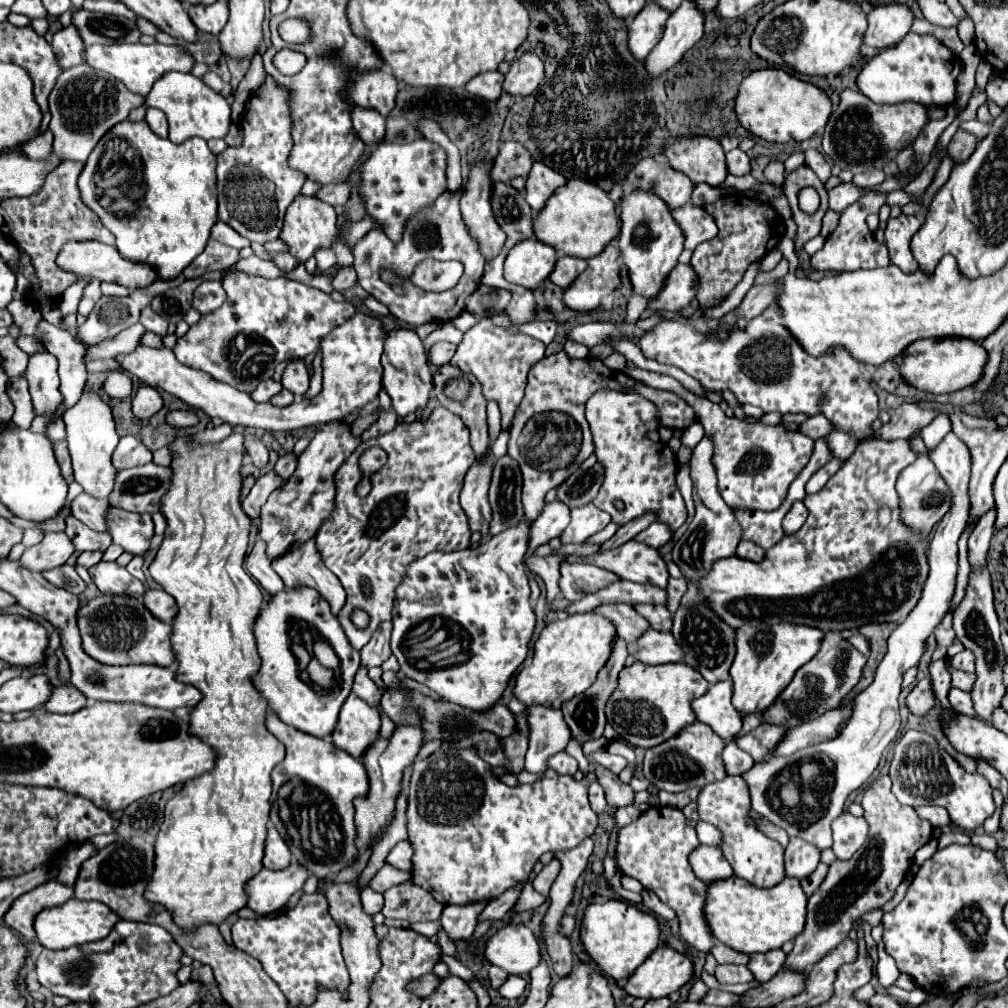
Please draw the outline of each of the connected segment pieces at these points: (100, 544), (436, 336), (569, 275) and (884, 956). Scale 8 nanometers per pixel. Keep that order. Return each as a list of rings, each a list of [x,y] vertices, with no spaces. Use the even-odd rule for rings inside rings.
[[[70,516],[66,520],[66,532],[68,532],[68,538],[74,542],[74,548],[78,554],[86,552],[86,550],[102,550],[104,552],[112,544],[110,534],[90,530],[88,526],[84,526],[74,516]]]
[[[444,322],[438,330],[434,330],[426,340],[424,340],[424,346],[430,348],[434,342],[438,340],[449,340],[451,343],[458,345],[462,340],[462,332],[452,324],[452,322]]]
[[[560,256],[556,268],[554,268],[552,276],[550,276],[550,280],[552,280],[556,286],[560,286],[562,290],[566,290],[566,288],[578,278],[578,274],[582,274],[586,268],[588,268],[588,264],[586,264],[586,260],[582,260],[582,258]]]
[[[882,942],[877,944],[878,961],[876,964],[875,972],[878,975],[879,983],[888,988],[895,984],[897,978],[900,975],[900,971],[896,966],[894,959],[886,953],[882,948]]]

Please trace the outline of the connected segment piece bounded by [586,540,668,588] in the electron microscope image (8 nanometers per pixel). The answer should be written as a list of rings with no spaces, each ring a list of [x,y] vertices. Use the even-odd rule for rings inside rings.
[[[630,540],[624,546],[612,550],[598,552],[586,562],[606,568],[630,582],[656,584],[660,588],[666,588],[668,584],[668,570],[664,558],[658,554],[658,550],[644,546],[636,540]]]

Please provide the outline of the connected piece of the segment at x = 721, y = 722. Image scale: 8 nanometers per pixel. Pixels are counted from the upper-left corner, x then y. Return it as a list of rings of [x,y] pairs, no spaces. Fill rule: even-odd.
[[[732,680],[714,684],[708,694],[692,702],[696,718],[708,724],[724,742],[732,740],[742,728],[742,714],[732,706]]]

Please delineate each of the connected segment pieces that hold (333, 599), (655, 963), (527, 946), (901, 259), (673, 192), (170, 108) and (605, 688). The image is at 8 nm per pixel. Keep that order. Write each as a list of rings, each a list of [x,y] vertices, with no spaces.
[[[316,538],[300,542],[300,546],[294,546],[292,550],[288,550],[288,554],[276,558],[272,562],[272,568],[290,588],[316,588],[328,600],[334,614],[338,614],[346,602],[346,594],[340,586],[340,580],[324,566],[320,552],[316,550]]]
[[[660,946],[642,966],[636,968],[624,990],[634,998],[662,998],[680,990],[692,980],[692,976],[694,964],[688,956],[676,952],[674,948]]]
[[[524,924],[500,928],[486,942],[488,962],[500,966],[508,974],[528,974],[542,960],[536,936]]]
[[[904,214],[898,218],[890,218],[886,226],[886,246],[890,252],[890,260],[906,274],[918,270],[918,262],[910,252],[910,240],[920,230],[920,226],[922,222],[916,216],[904,216]]]
[[[642,158],[628,172],[628,182],[636,188],[656,192],[672,210],[684,206],[690,200],[694,184],[678,170],[672,170],[662,158]]]
[[[164,74],[160,82],[154,82],[148,98],[144,98],[144,104],[150,108],[158,108],[166,114],[168,124],[170,124],[170,140],[174,144],[182,144],[188,138],[224,138],[228,134],[230,126],[230,102],[208,88],[200,78],[194,74]]]
[[[616,636],[616,642],[612,642],[612,658],[608,658],[608,662],[604,664],[604,670],[600,670],[596,682],[584,692],[584,694],[578,694],[574,696],[572,700],[568,700],[564,706],[562,706],[562,712],[564,712],[564,720],[566,724],[570,726],[572,730],[572,736],[578,738],[582,744],[590,738],[600,738],[602,732],[604,732],[604,726],[606,726],[606,704],[608,704],[608,698],[612,696],[612,690],[616,690],[618,686],[618,674],[620,670],[624,668],[624,660],[626,660],[628,652],[626,652],[626,642]]]

